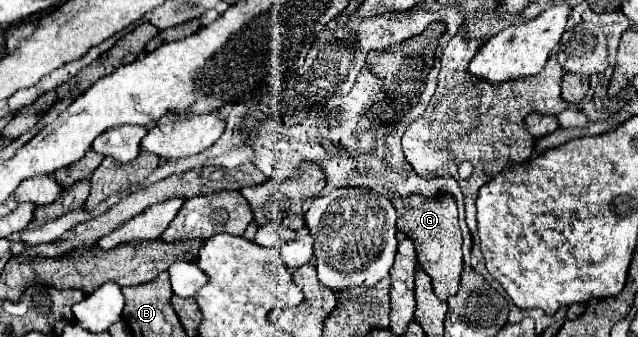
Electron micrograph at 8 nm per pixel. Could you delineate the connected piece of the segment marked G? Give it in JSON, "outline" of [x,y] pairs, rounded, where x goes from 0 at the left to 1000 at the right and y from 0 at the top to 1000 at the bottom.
{"outline":[[[639,582],[639,593],[618,588],[614,605],[624,629],[624,682],[649,718],[655,783],[677,825],[680,872],[690,890],[702,890],[718,866],[724,819],[724,700],[712,588],[690,582],[687,593],[668,593],[665,582]]]}

